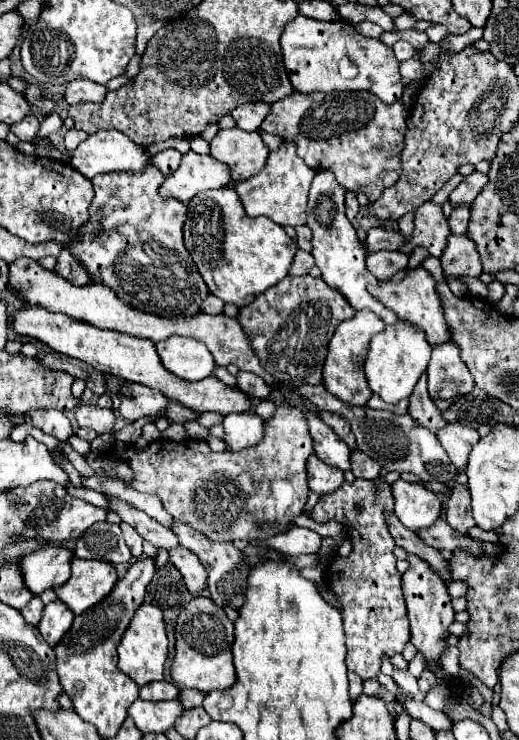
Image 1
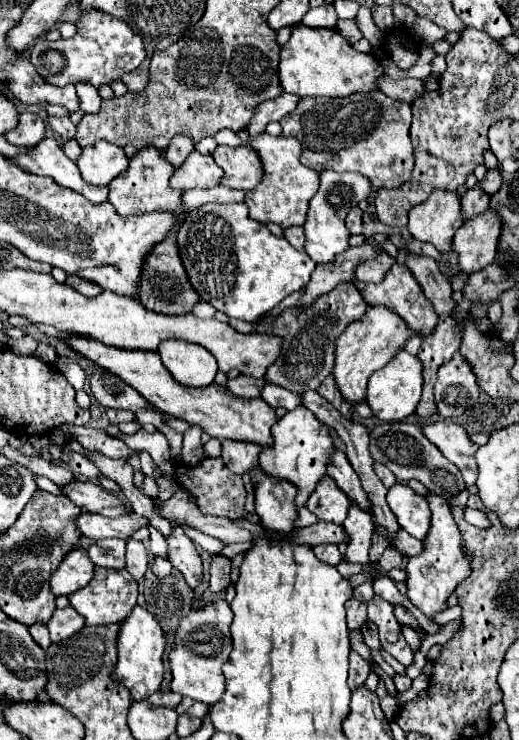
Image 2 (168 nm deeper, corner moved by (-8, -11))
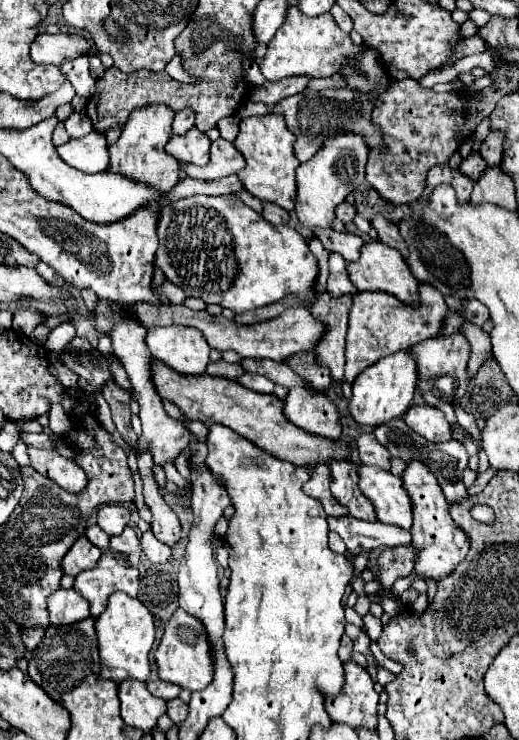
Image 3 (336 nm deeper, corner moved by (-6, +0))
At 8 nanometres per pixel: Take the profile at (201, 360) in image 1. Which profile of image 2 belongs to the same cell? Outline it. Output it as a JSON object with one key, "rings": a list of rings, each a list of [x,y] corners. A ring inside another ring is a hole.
{"rings":[[[167,339],[159,345],[157,353],[173,379],[187,387],[207,387],[215,379],[217,361],[205,347],[179,339]]]}

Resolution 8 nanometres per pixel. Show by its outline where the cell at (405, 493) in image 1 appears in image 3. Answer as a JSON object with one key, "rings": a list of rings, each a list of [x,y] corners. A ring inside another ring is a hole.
{"rings":[[[359,466],[359,488],[375,506],[377,520],[411,528],[413,502],[399,476],[373,466]]]}

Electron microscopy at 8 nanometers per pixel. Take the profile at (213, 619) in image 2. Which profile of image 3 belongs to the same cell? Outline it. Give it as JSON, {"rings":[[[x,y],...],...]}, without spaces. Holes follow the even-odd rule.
{"rings":[[[177,608],[171,620],[165,626],[165,634],[161,638],[161,644],[155,652],[157,668],[159,668],[159,678],[179,684],[181,688],[189,690],[203,690],[211,684],[213,672],[215,672],[215,662],[213,662],[213,646],[209,642],[209,636],[205,632],[205,626],[199,618],[183,612],[183,608]]]}

